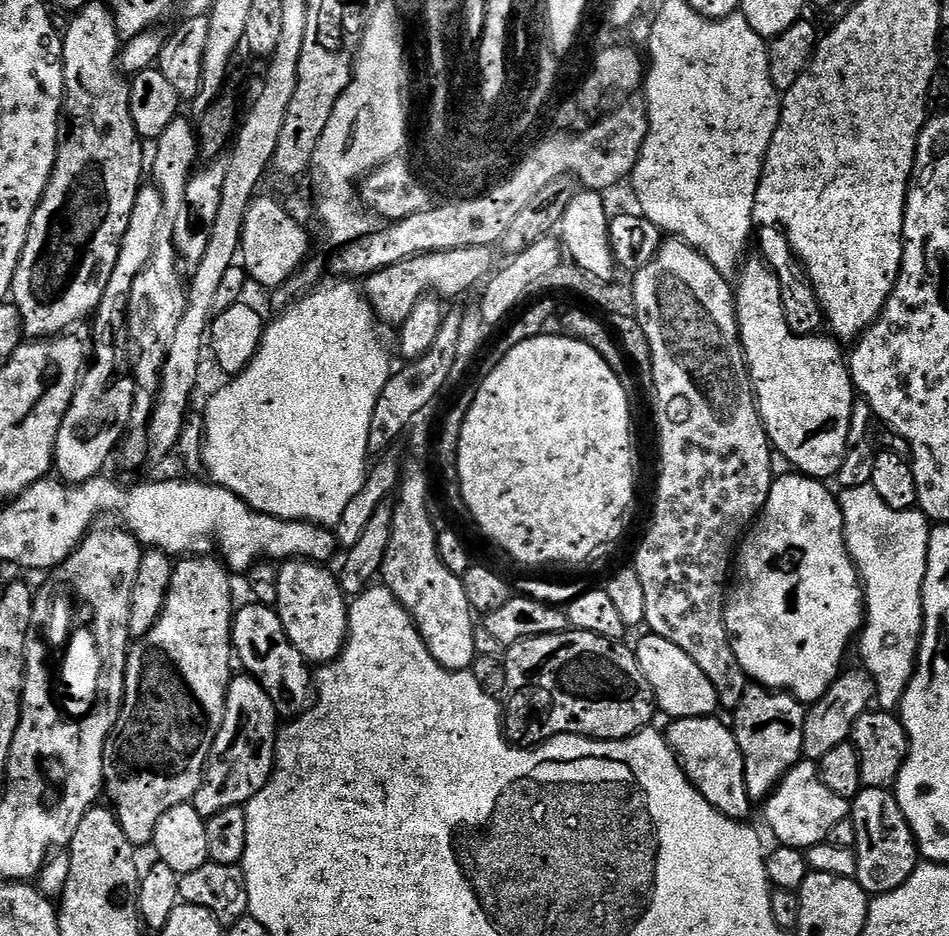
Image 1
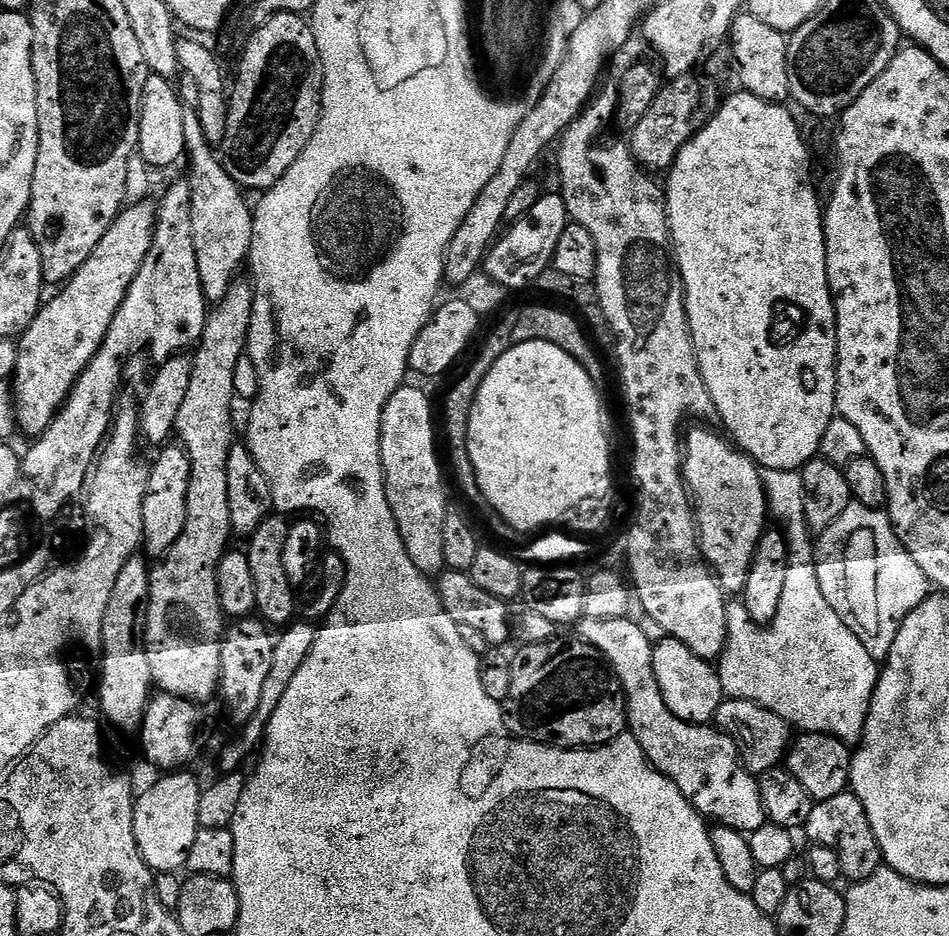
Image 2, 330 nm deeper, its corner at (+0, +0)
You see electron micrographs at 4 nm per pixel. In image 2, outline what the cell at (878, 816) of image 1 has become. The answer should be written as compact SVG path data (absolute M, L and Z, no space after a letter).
M851 790L838 794L834 798L815 801L806 825L807 832L812 844L830 846L836 851L838 860L842 862L845 881L859 882L865 880L882 867L878 838L874 838L874 830L870 826L866 806L862 806L862 802Z

